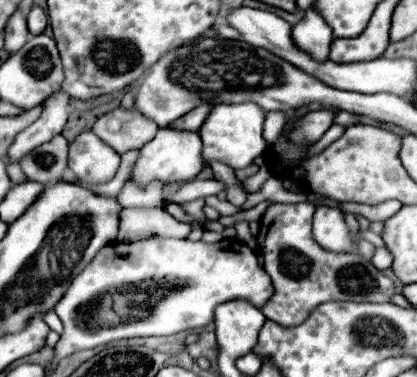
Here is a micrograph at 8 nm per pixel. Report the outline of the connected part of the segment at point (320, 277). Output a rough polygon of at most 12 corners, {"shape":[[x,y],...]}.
{"shape":[[271,204],[257,234],[275,294],[299,326],[323,302],[389,302],[393,282],[311,234],[315,206]]}

